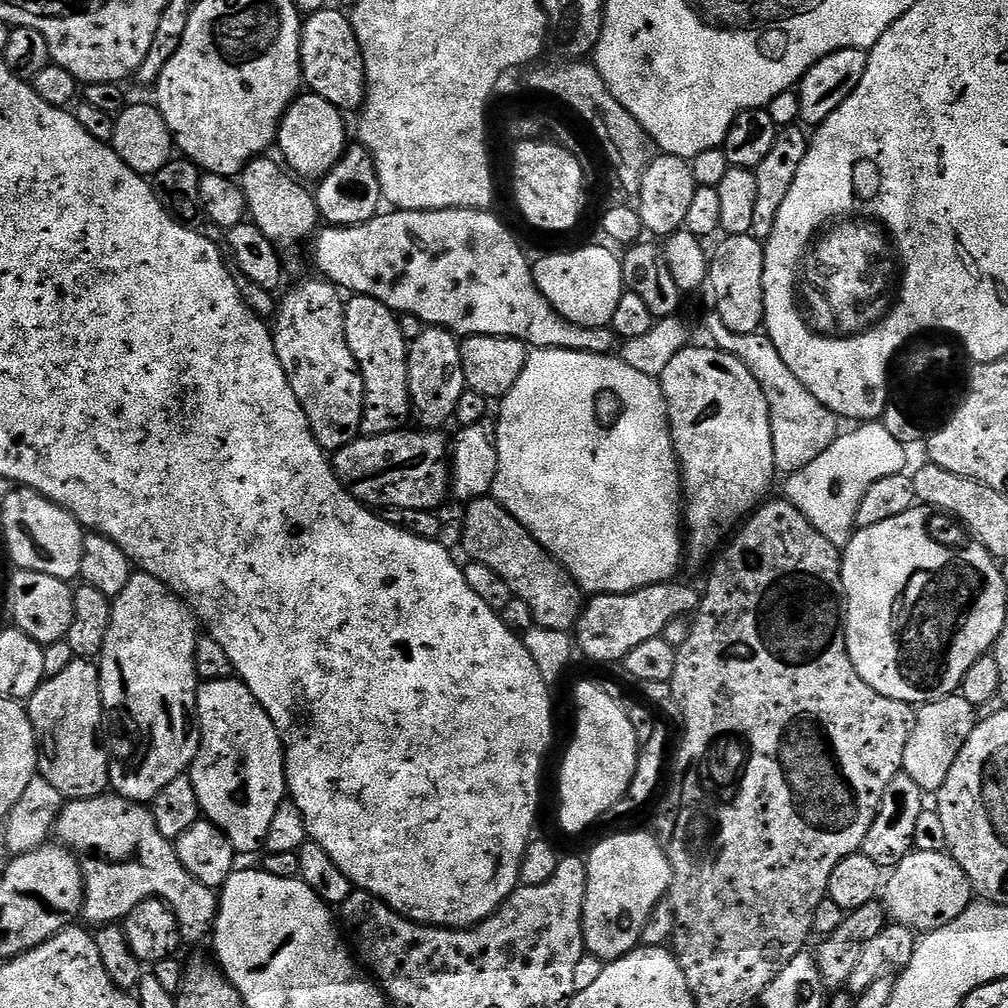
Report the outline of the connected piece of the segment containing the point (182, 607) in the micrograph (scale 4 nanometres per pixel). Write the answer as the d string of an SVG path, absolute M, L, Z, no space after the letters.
M137 571L126 582L122 594L112 600L112 617L104 645L98 657L100 693L106 725L108 783L123 800L147 805L174 778L185 775L200 751L200 737L194 727L198 677L194 650L198 639L198 621L191 608L158 578Z

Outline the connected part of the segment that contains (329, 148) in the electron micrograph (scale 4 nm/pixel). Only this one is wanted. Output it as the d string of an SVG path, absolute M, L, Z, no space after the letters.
M293 102L280 119L278 149L280 148L281 154L284 155L283 163L300 178L305 178L304 176L323 178L340 161L349 143L348 132L344 129L345 117L340 109L323 102L312 103L316 104L303 108L300 102Z

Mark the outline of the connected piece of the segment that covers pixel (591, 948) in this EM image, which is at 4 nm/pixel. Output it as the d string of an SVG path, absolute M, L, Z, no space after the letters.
M620 832L617 836L608 836L601 844L594 845L592 853L586 856L588 881L584 899L584 946L591 955L605 962L625 956L640 944L640 931L646 918L667 897L672 883L672 868L664 849L659 839L648 832Z

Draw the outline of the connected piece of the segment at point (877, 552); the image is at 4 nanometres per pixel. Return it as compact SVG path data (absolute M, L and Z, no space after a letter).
M913 506L910 510L898 514L898 518L886 518L886 522L878 522L869 528L860 528L849 539L848 543L843 545L840 562L839 587L842 589L842 635L844 646L848 649L850 662L856 673L875 692L909 706L929 704L931 700L953 695L963 682L966 670L970 670L970 666L974 666L974 662L978 662L978 658L985 655L995 645L996 638L1000 635L1000 627L1006 622L1006 616L1004 616L1004 580L1000 577L999 570L995 568L997 565L993 563L988 553L979 546L972 547L973 549L956 549L939 544L928 533L928 515L930 512L927 507Z

